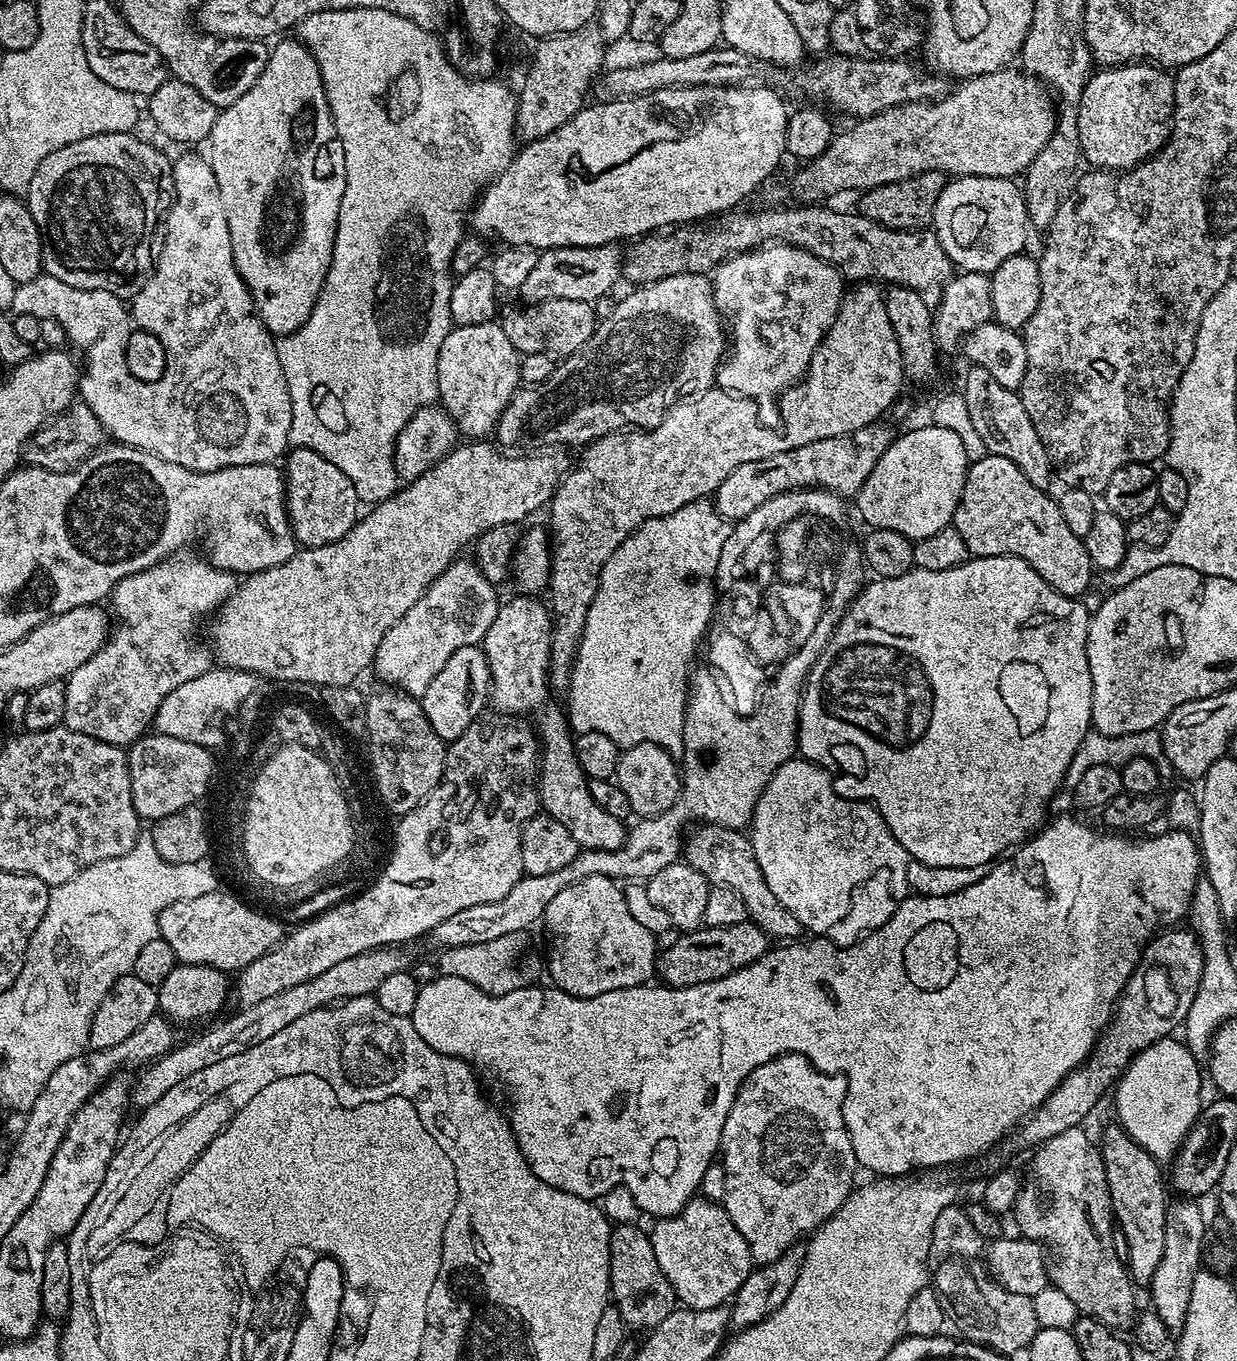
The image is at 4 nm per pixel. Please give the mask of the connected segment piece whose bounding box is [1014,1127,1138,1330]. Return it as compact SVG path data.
M1083 1127L1066 1130L1058 1134L1058 1138L1050 1138L1031 1153L1032 1161L1028 1164L1028 1176L1026 1172L1022 1180L1022 1194L1016 1198L1014 1217L1020 1227L1019 1235L1036 1240L1047 1249L1053 1261L1056 1259L1056 1265L1053 1263L1048 1269L1048 1279L1058 1290L1062 1290L1062 1294L1069 1296L1077 1313L1092 1316L1107 1328L1124 1330L1138 1315L1137 1289L1125 1261L1114 1250L1114 1217L1104 1157L1101 1149L1092 1145L1091 1138L1084 1131Z

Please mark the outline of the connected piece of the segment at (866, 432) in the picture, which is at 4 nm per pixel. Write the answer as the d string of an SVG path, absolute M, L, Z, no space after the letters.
M877 422L854 430L849 436L818 438L818 442L806 442L806 446L794 446L794 450L782 450L782 454L770 454L770 458L758 458L758 462L746 462L738 466L714 493L716 512L729 522L746 518L762 502L770 502L778 494L798 492L801 488L824 488L841 498L855 497L870 478L870 470L878 466L878 458L886 454L892 445L894 432Z

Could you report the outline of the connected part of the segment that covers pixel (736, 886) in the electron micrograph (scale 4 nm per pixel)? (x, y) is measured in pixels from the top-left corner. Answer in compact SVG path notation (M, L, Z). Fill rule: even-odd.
M701 823L696 833L687 837L682 848L683 859L694 870L698 870L708 879L709 885L721 884L730 886L746 902L748 919L757 924L768 937L776 942L792 942L801 935L802 929L798 918L774 898L770 886L766 886L766 878L762 878L762 870L758 866L758 858L754 858L752 841L739 828L723 828L717 824Z

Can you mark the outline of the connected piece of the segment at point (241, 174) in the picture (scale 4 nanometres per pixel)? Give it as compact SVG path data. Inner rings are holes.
M284 38L273 43L268 53L268 65L262 74L258 74L258 82L238 98L228 108L219 109L214 130L210 130L206 141L207 159L214 170L214 178L218 178L218 190L222 194L222 202L226 206L226 222L230 226L230 242L234 254L234 266L238 274L246 282L246 286L252 291L252 301L256 307L256 313L260 320L267 326L273 337L289 336L294 330L298 330L310 318L310 310L314 310L314 302L324 285L324 279L328 273L328 267L332 261L332 247L336 237L336 219L342 202L342 194L346 190L346 162L342 142L336 133L332 111L328 105L328 99L324 97L324 83L322 74L318 70L318 62L312 57L312 52L299 39Z

